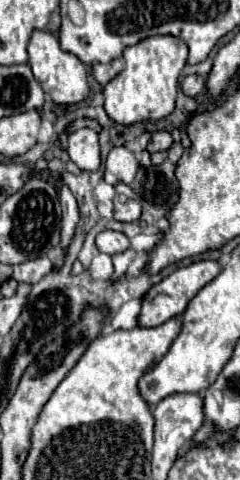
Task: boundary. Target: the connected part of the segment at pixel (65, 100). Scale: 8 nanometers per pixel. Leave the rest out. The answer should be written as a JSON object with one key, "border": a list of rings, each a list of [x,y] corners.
{"border":[[[34,30],[28,44],[28,54],[30,54],[28,64],[36,80],[42,84],[44,92],[48,92],[56,104],[76,104],[88,96],[88,82],[86,82],[88,74],[84,64],[78,60],[78,56],[64,52],[54,34],[44,30]]]}

